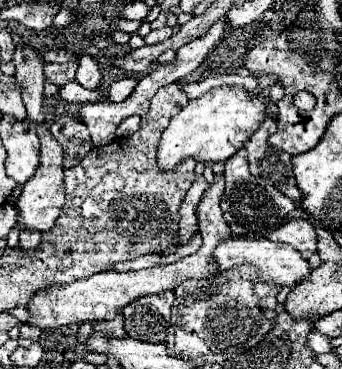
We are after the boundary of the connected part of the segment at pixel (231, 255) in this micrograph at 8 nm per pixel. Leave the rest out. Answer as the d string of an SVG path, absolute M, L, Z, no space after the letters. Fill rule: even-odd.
M237 238L237 240L227 240L223 244L217 244L215 248L215 260L219 264L219 270L229 270L241 264L253 264L259 272L259 280L263 280L265 284L273 284L273 286L289 286L295 288L299 284L303 284L305 280L309 280L313 268L309 266L309 262L299 256L299 252L295 252L295 248L287 246L287 244L277 244L271 240L245 240L245 238Z

